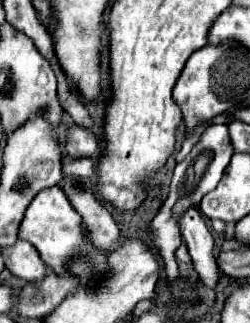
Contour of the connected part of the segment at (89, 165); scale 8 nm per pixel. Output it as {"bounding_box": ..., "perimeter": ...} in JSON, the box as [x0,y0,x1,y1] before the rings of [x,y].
{"bounding_box":[63,159,95,179],"perimeter":[[[75,159],[73,163],[65,163],[63,165],[63,175],[73,175],[79,179],[87,179],[95,173],[95,161],[91,159]]]}

